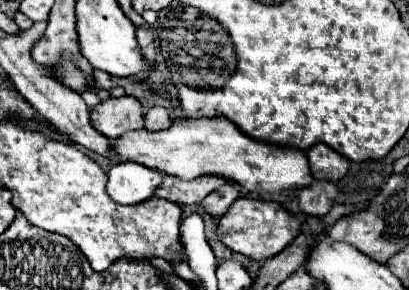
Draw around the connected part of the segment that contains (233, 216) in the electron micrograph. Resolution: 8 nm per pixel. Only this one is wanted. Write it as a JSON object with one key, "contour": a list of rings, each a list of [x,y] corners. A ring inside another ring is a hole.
{"contour":[[[237,199],[231,205],[231,209],[221,215],[217,223],[217,235],[231,251],[237,251],[255,261],[265,261],[281,253],[301,233],[299,227],[301,227],[301,219],[297,219],[291,211],[287,211],[277,201]]]}

